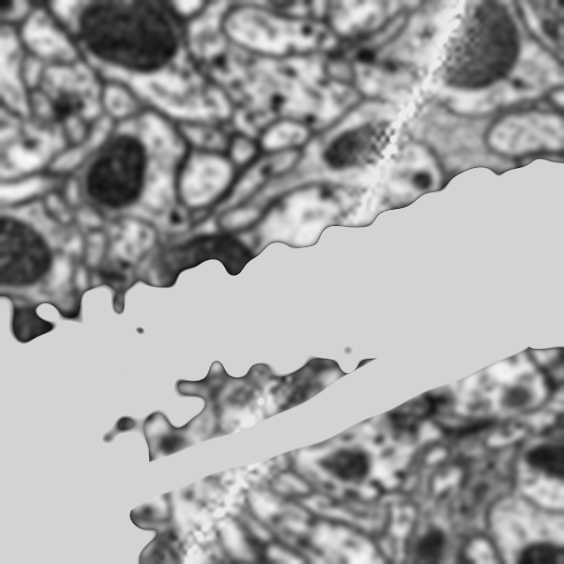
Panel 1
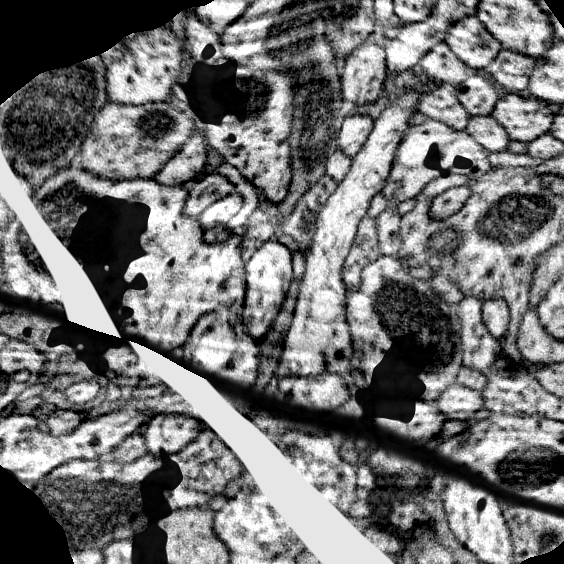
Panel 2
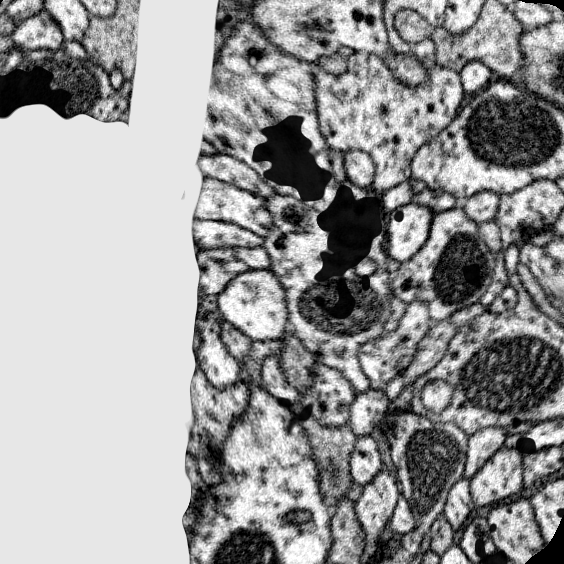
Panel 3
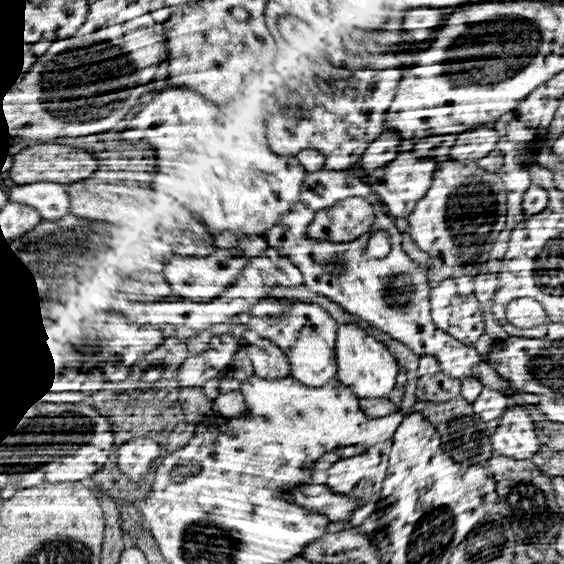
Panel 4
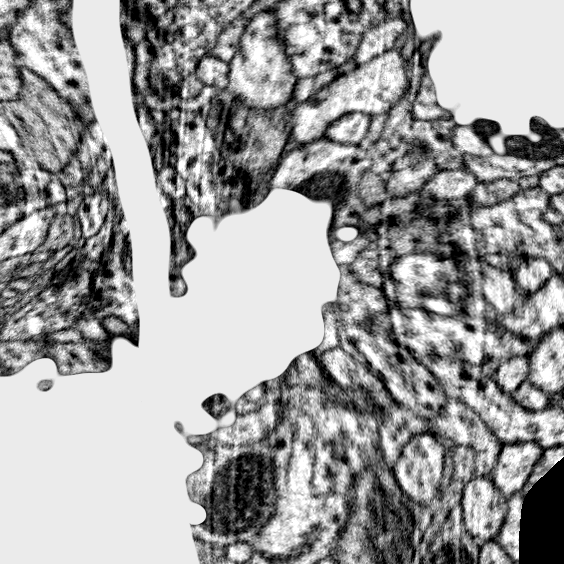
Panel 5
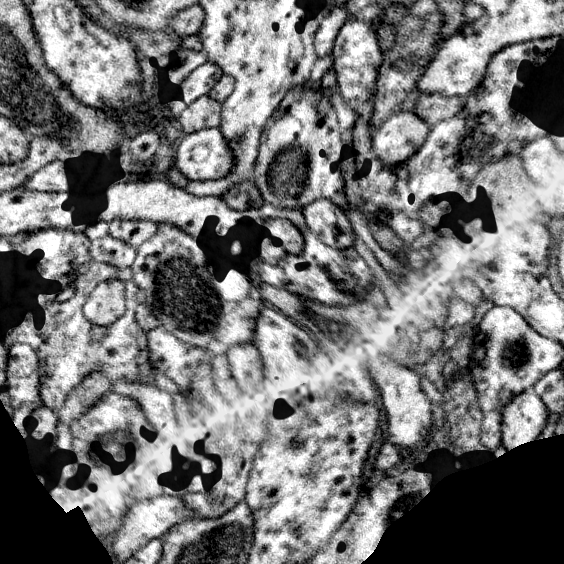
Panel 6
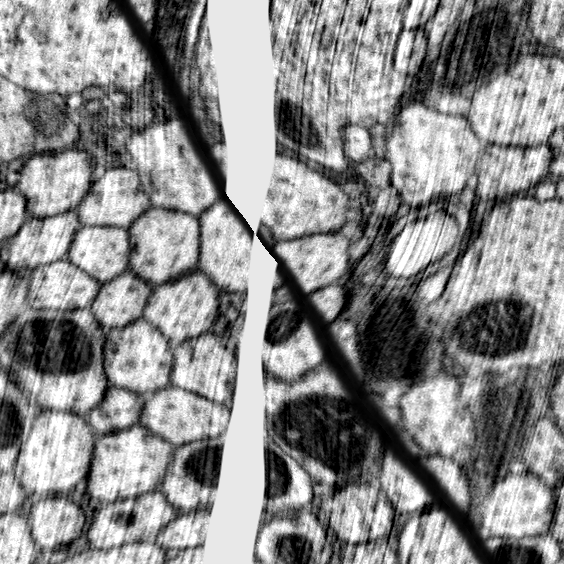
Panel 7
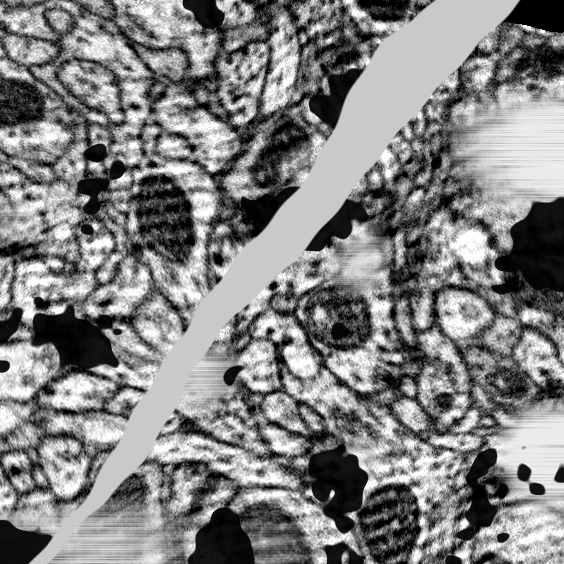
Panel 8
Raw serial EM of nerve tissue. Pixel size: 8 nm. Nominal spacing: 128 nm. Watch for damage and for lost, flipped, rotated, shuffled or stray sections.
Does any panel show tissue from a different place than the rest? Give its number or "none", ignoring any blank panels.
7

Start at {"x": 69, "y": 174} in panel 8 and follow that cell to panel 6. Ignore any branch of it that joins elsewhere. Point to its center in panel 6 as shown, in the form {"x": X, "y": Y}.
{"x": 155, "y": 404}

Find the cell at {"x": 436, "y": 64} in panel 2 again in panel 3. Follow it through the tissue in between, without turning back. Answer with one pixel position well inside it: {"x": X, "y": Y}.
{"x": 442, "y": 535}

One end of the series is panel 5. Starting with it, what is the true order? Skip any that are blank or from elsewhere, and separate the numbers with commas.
5, 8, 6, 2, 4, 3, 1

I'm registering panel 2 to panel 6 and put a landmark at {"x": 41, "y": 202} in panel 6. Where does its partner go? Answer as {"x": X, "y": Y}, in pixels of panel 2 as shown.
{"x": 383, "y": 126}

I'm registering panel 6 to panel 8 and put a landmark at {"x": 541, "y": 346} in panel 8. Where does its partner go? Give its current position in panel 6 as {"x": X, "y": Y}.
{"x": 471, "y": 81}

